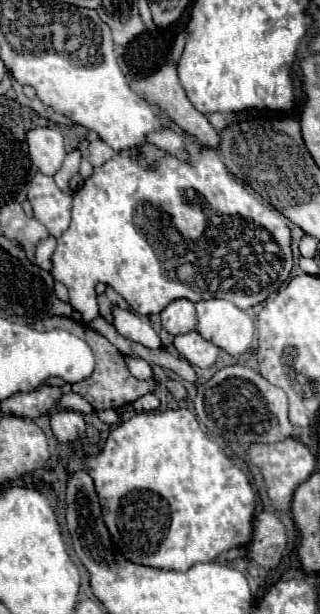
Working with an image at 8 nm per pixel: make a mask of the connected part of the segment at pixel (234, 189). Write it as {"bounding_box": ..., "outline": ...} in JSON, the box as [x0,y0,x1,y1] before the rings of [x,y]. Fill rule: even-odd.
{"bounding_box":[51,135,293,323],"outline":[[[191,135],[185,137],[187,151],[193,161],[191,165],[181,163],[175,155],[167,155],[149,143],[141,149],[141,159],[131,159],[129,153],[117,153],[105,165],[95,167],[83,187],[73,193],[71,225],[57,239],[57,249],[51,255],[51,275],[55,281],[67,285],[71,305],[87,323],[99,315],[95,297],[97,283],[113,287],[137,315],[151,315],[161,313],[171,301],[181,297],[193,303],[217,297],[233,301],[239,309],[249,309],[263,303],[281,287],[281,283],[287,281],[293,267],[291,231],[287,227],[287,219],[253,193],[253,189],[245,187],[245,183],[231,175],[215,151],[201,149]],[[149,163],[153,163],[155,169],[143,167]],[[205,229],[205,249],[199,249],[197,259],[197,249],[185,249],[183,241],[197,241],[203,237]],[[183,267],[189,267],[187,271],[191,271],[187,283],[183,283],[183,277],[179,275]]]}

